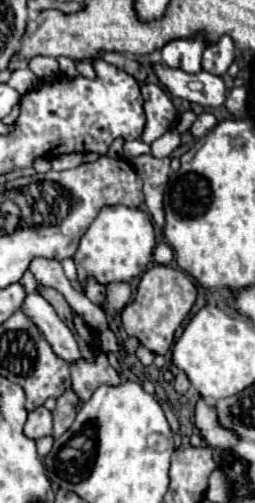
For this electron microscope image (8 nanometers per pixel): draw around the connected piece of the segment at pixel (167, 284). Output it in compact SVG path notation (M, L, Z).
M154 265L148 269L138 283L138 293L130 305L126 305L120 313L122 327L130 337L136 337L146 349L156 355L166 355L174 341L174 331L180 327L188 311L196 301L196 287L192 279L188 279L180 269L172 269L166 265Z

